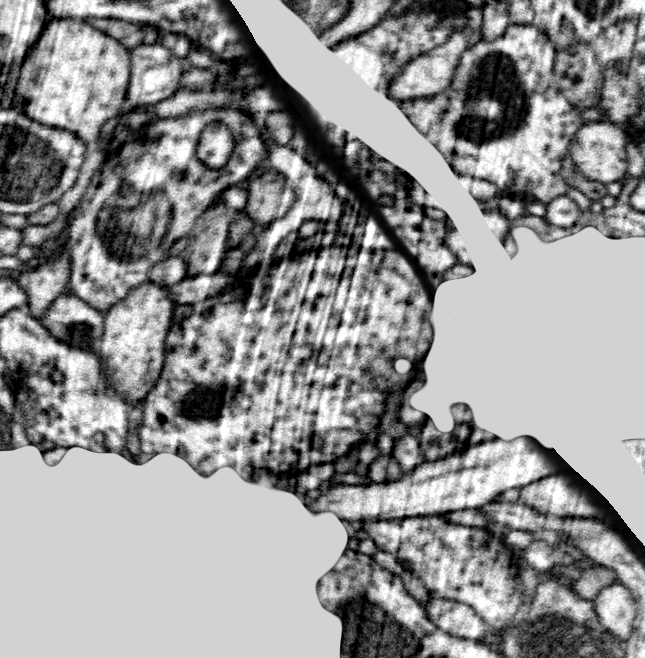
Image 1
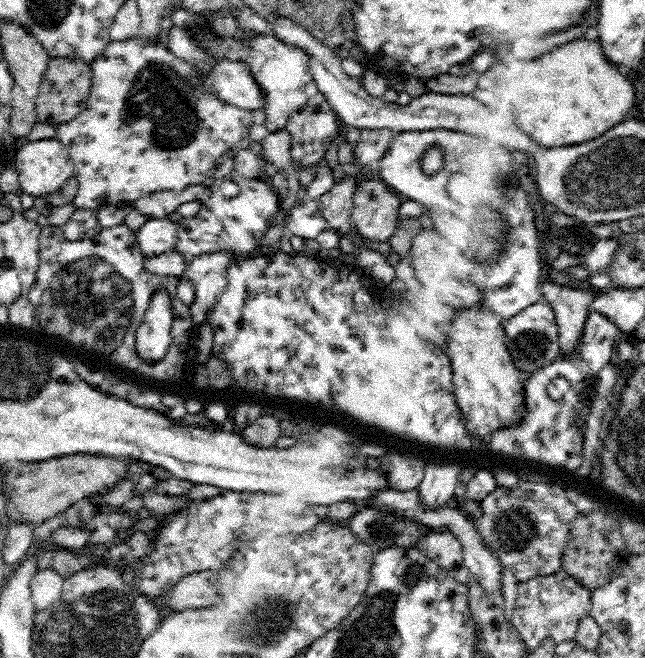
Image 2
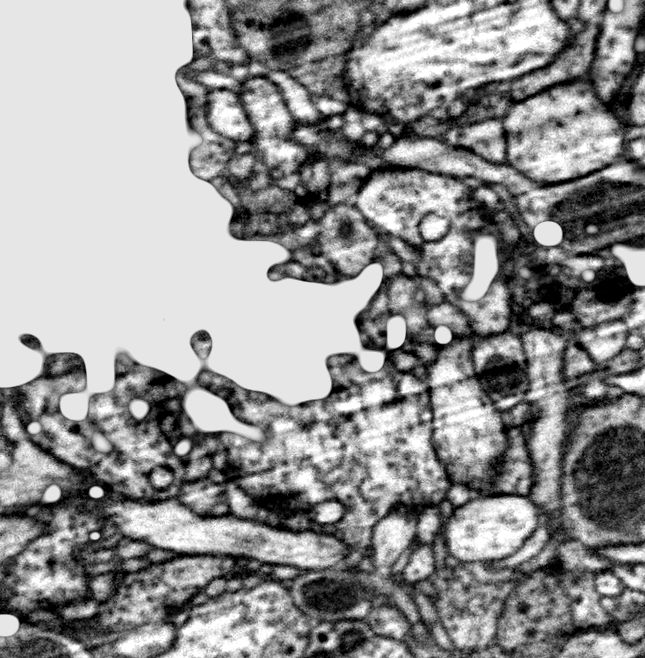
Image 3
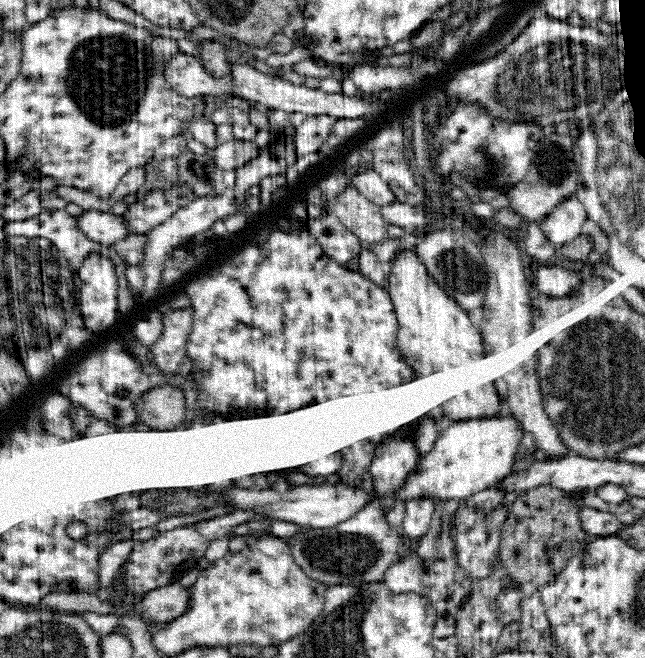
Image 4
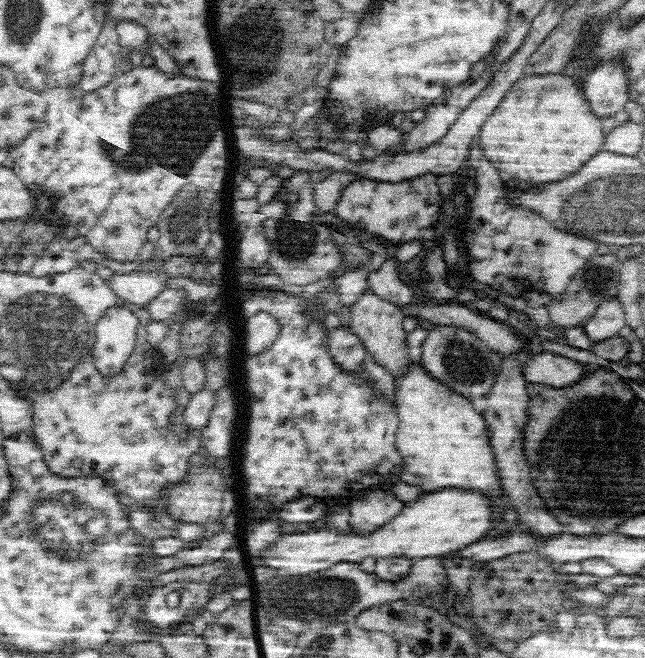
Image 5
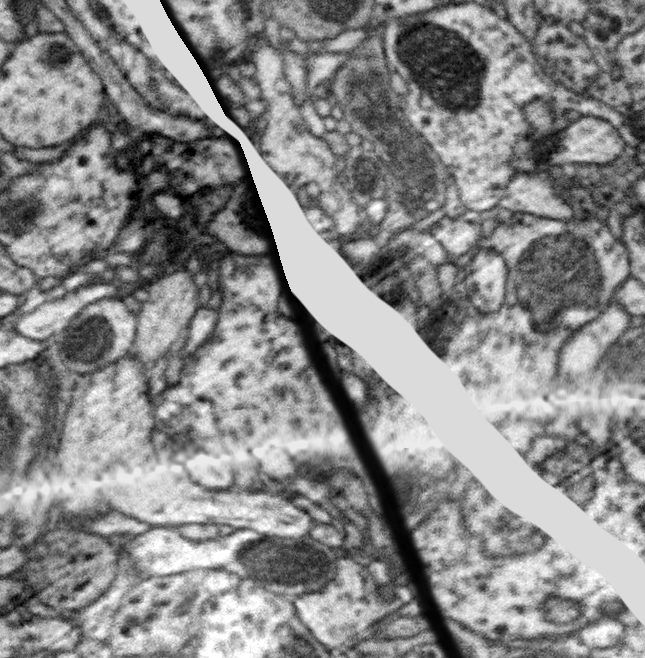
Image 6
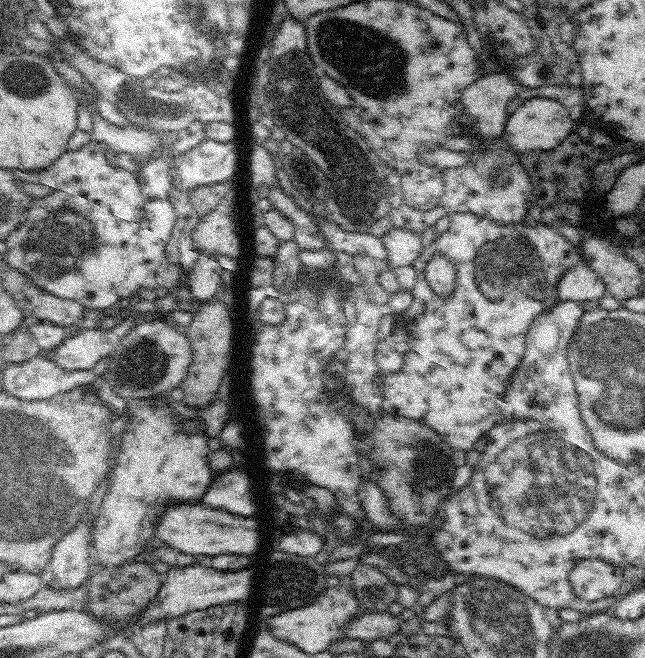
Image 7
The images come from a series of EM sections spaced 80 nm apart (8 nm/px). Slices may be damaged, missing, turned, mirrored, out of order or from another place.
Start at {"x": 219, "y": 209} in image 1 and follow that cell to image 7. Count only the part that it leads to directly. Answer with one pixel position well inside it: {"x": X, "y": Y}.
{"x": 212, "y": 336}

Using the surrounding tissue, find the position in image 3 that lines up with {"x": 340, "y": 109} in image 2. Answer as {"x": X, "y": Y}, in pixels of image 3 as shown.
{"x": 318, "y": 143}

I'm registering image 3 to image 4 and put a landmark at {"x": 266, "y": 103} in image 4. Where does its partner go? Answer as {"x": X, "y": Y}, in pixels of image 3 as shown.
{"x": 308, "y": 149}

